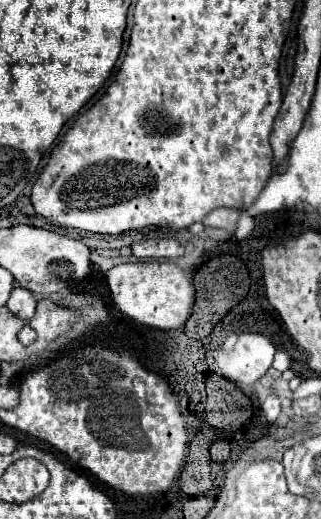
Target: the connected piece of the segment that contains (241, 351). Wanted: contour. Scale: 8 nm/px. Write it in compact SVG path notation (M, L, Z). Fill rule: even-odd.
M241 333L233 347L233 355L229 357L229 369L227 371L215 369L215 373L231 381L249 385L267 373L267 369L273 363L273 355L275 347L267 337L259 333Z

